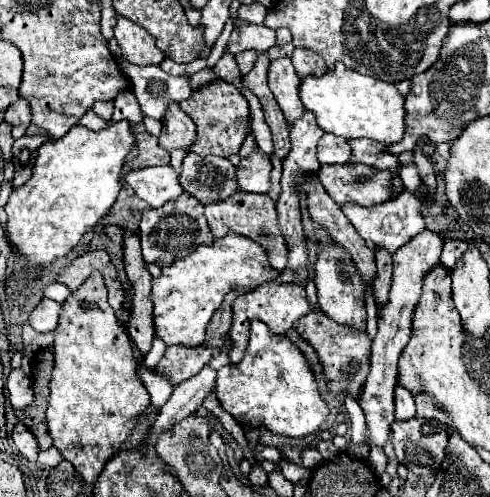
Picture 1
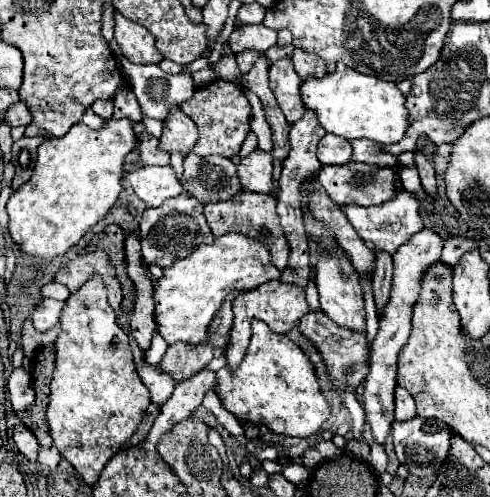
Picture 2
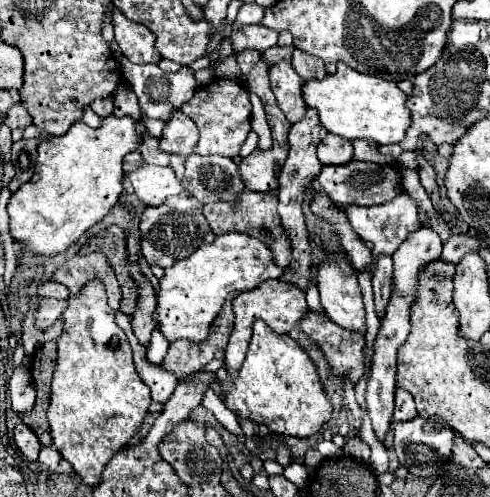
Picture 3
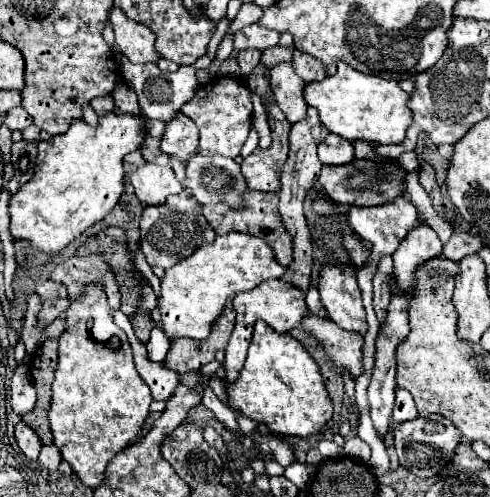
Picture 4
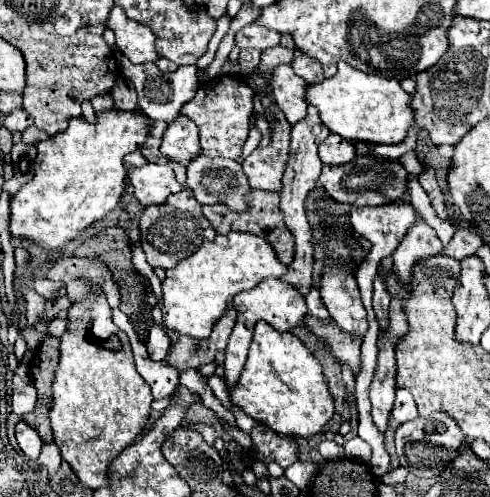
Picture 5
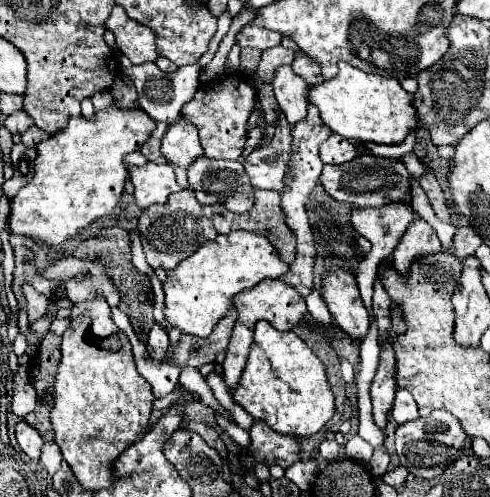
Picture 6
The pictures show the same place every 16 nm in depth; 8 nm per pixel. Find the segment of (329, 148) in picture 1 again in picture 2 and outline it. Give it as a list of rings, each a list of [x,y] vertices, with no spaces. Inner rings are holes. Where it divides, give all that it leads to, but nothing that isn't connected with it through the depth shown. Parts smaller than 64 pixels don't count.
[[[326,134],[324,140],[318,142],[318,160],[320,164],[348,164],[352,158],[352,146],[348,140],[340,136]]]

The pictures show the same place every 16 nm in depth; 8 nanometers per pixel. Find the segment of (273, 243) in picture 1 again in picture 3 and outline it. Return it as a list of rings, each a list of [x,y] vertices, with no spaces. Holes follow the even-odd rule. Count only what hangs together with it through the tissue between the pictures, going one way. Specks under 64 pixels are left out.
[[[248,190],[248,192],[244,192],[244,196],[240,196],[240,208],[232,208],[230,204],[216,202],[216,204],[204,206],[204,216],[216,236],[226,234],[226,232],[244,232],[244,234],[264,240],[272,248],[276,264],[286,268],[292,258],[292,244],[280,224],[280,216],[276,212],[276,206],[278,206],[278,196],[274,192],[250,192]]]

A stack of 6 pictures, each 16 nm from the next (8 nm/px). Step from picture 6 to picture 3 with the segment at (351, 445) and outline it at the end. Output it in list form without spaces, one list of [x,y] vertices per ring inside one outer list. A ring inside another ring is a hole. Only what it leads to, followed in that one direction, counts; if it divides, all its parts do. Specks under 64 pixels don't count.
[[[350,438],[344,444],[344,454],[347,456],[354,456],[354,458],[365,459],[362,462],[367,462],[371,455],[371,449],[366,442],[362,442],[360,438]]]

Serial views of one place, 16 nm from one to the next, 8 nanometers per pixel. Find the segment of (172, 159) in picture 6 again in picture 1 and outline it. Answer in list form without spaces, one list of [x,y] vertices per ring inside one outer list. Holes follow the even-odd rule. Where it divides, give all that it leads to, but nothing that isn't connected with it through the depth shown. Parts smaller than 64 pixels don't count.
[[[176,104],[176,108],[172,108],[172,112],[168,112],[168,116],[162,124],[164,124],[164,128],[158,138],[160,148],[164,148],[168,152],[184,150],[188,154],[196,142],[196,124],[180,110],[178,104]]]

